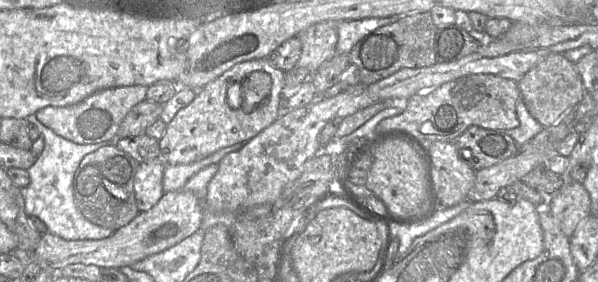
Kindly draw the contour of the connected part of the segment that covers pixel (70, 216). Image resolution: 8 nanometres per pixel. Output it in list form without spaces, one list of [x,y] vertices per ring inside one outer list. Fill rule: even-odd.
[[[35,114],[29,115],[26,119],[34,123],[45,140],[42,153],[28,169],[29,184],[21,188],[26,214],[38,217],[45,223],[48,232],[66,240],[98,240],[111,236],[115,230],[90,222],[79,211],[73,197],[73,177],[80,162],[87,154],[104,146],[116,146],[116,139],[95,144],[78,144],[57,135],[42,124]]]

